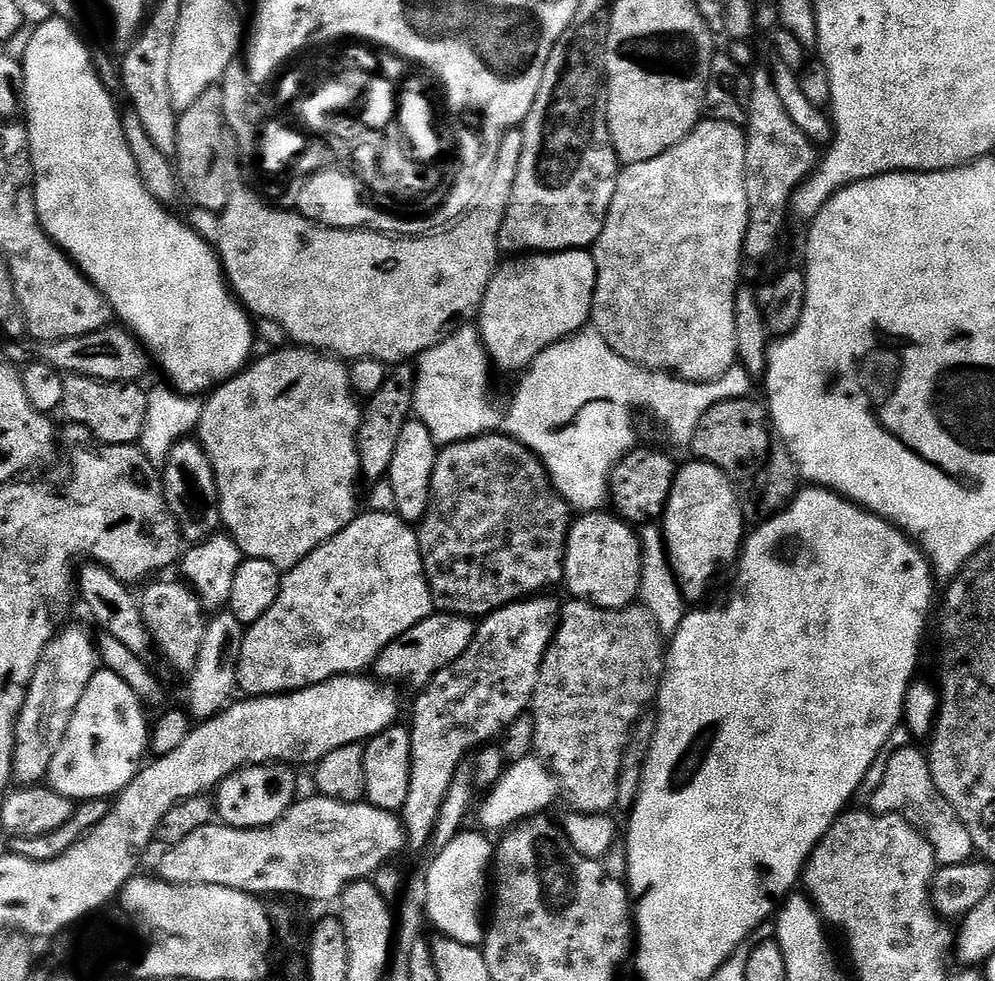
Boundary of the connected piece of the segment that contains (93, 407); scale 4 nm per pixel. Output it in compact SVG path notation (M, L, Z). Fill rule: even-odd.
M85 376L64 377L64 403L62 412L69 416L73 425L85 428L101 444L136 444L142 434L142 426L146 426L146 402L148 392L140 389L136 382L127 384L111 384L105 380L91 380Z

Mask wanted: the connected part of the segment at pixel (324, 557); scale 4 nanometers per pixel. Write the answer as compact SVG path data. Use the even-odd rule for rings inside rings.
M361 511L352 519L350 526L346 526L346 530L334 534L334 538L330 538L325 544L318 546L318 550L314 550L306 559L298 562L298 566L294 566L289 572L283 573L278 598L274 598L274 606L270 606L270 610L266 610L266 614L262 614L262 618L258 618L258 622L247 625L242 642L242 654L238 658L236 683L239 691L248 698L281 696L283 692L297 692L303 688L326 682L335 676L355 676L363 673L375 665L377 658L382 654L382 650L386 650L386 646L390 646L390 642L394 642L394 638L406 634L406 630L418 626L418 622L422 622L427 616L433 615L433 612L432 595L422 566L422 554L418 546L416 528L407 524L395 512Z

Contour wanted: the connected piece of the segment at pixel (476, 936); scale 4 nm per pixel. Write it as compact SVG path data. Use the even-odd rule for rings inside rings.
M461 830L448 846L440 853L431 857L432 865L426 869L426 887L429 894L426 899L427 919L436 927L435 931L441 936L458 938L458 942L483 945L486 931L486 920L480 917L484 908L484 895L490 892L490 869L494 864L494 844L487 840L489 837L483 831L468 832Z

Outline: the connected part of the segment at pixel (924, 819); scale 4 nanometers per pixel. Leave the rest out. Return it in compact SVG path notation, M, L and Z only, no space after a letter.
M919 747L898 750L886 762L886 775L882 777L882 786L874 790L870 801L871 811L878 816L902 816L918 829L930 842L936 855L937 865L966 864L973 859L974 849L970 830L954 814L950 802L942 798L938 786L934 786L934 778L930 774L927 755L918 750Z

